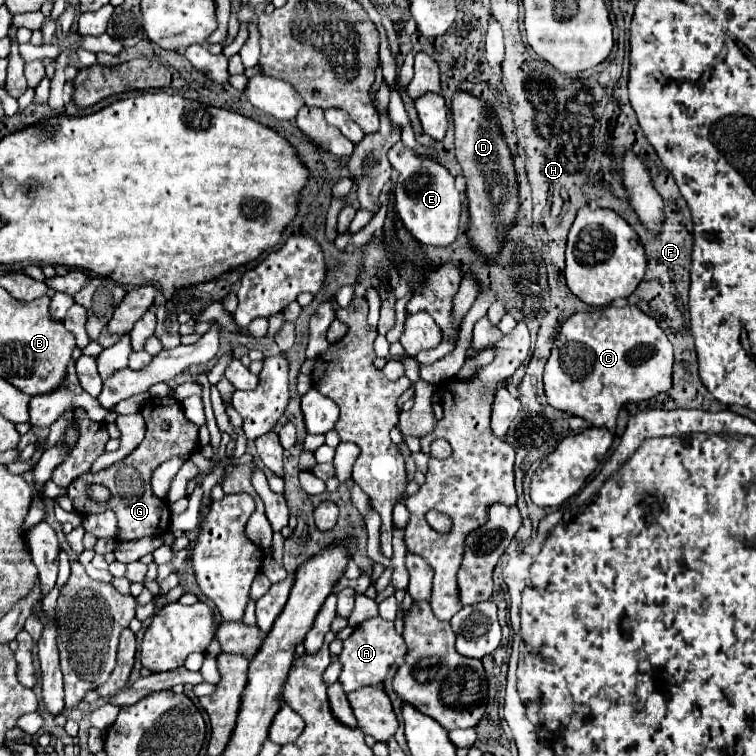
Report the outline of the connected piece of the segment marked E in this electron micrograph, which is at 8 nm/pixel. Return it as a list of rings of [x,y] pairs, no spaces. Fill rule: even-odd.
[[[403,142],[389,148],[389,162],[399,172],[395,182],[395,210],[405,228],[421,244],[449,246],[457,238],[461,218],[461,192],[455,186],[455,178],[439,162],[413,154]]]

